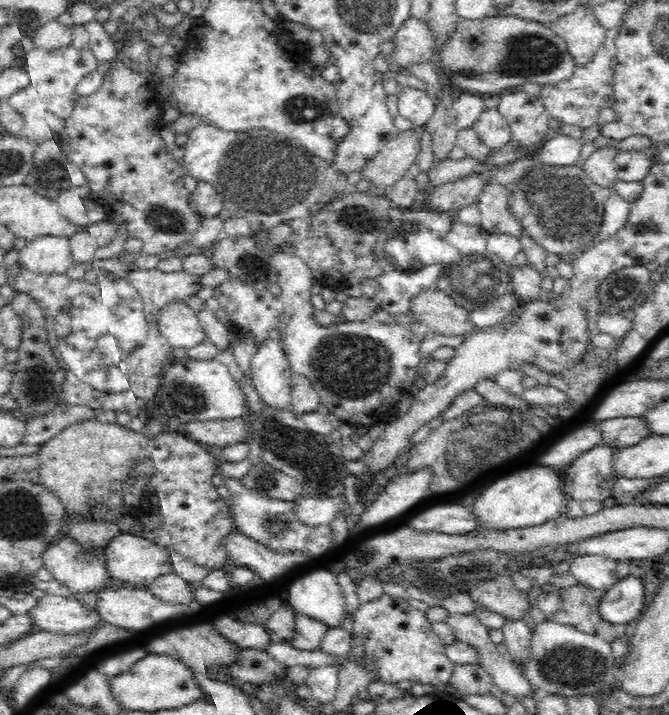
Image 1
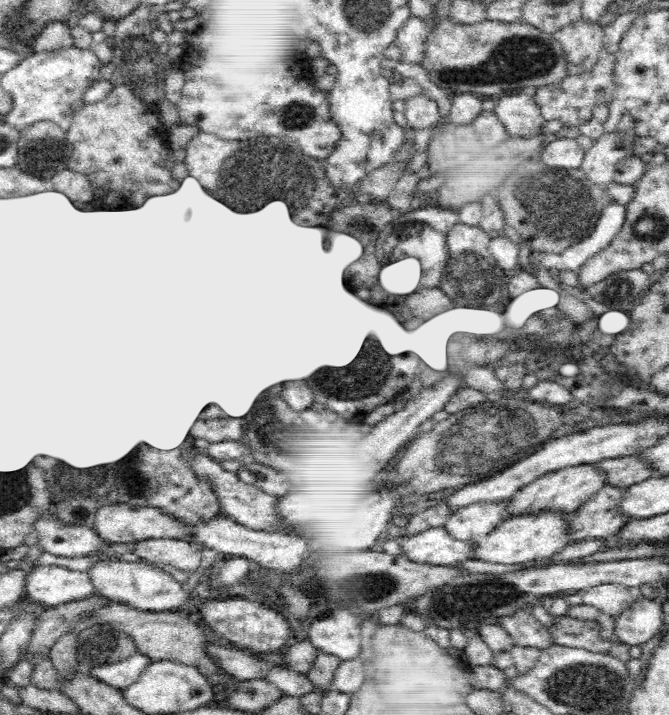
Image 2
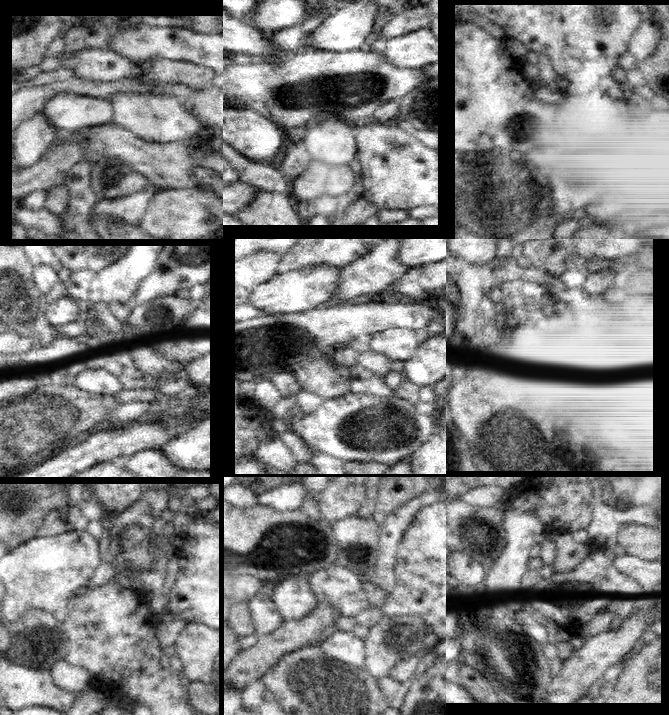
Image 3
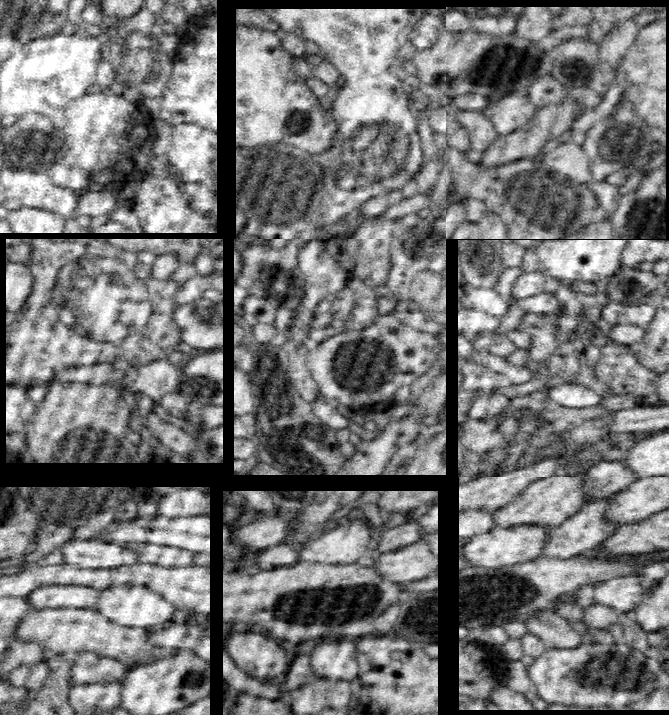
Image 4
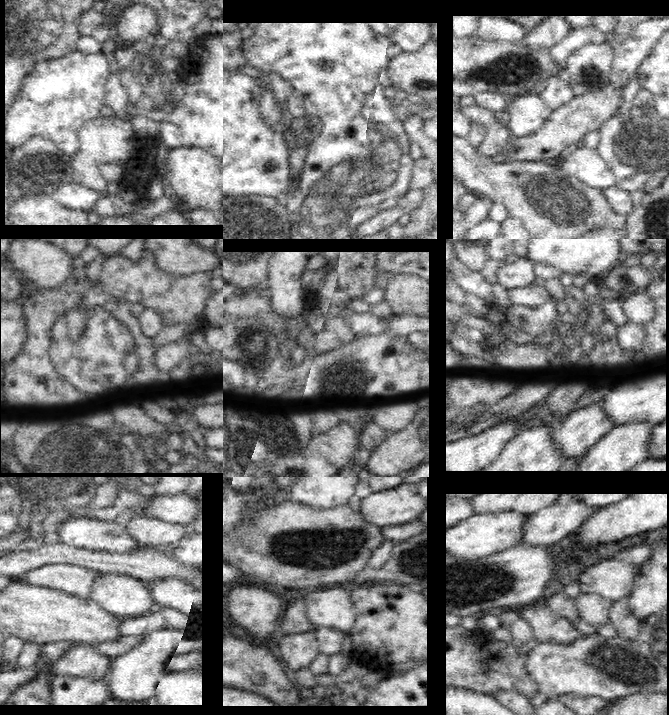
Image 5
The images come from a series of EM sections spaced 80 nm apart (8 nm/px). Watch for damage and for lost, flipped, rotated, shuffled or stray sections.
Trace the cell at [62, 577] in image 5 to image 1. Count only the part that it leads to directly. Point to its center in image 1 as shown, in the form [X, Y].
[54, 614]

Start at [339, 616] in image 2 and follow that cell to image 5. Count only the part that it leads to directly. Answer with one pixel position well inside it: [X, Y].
[334, 609]

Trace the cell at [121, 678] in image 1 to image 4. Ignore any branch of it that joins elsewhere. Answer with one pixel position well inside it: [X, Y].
[161, 689]

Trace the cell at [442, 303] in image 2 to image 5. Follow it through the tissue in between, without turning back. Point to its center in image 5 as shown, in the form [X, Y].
[405, 293]

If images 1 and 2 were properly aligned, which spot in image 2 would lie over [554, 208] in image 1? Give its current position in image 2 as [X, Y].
[553, 213]

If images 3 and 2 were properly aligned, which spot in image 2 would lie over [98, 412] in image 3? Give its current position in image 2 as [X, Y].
[558, 422]

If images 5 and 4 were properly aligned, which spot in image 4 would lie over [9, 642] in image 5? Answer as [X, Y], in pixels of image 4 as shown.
[24, 656]

